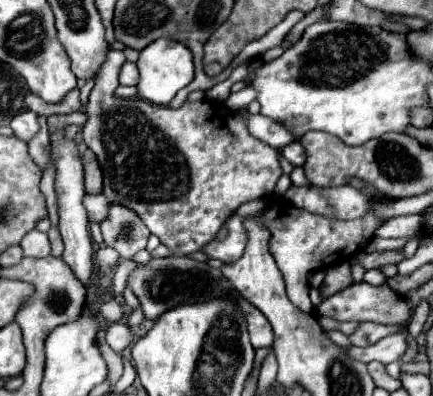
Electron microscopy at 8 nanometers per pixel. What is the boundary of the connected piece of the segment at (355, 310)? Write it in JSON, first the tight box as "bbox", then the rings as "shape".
{"bbox":[314,282,408,324],"shape":[[[366,282],[352,284],[344,288],[342,292],[322,300],[320,306],[314,308],[316,316],[326,316],[334,318],[338,322],[380,322],[380,324],[396,324],[396,322],[406,322],[408,320],[408,306],[404,298],[394,292],[388,286],[370,286]]]}

